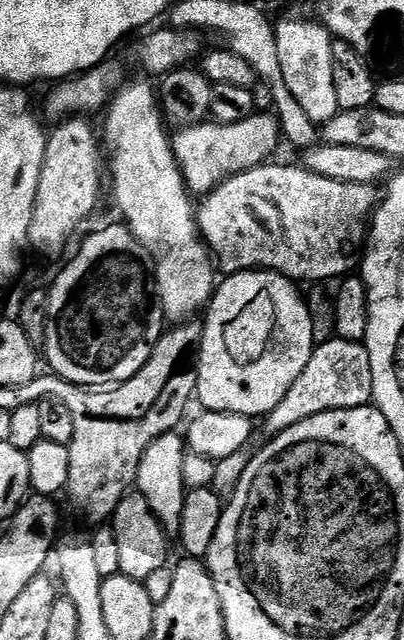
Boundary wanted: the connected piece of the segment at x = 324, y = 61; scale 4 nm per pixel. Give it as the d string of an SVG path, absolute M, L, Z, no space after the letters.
M317 19L311 20L282 20L277 21L278 49L280 50L280 66L284 66L284 78L296 94L300 106L308 110L308 118L312 118L315 124L326 124L340 111L336 102L336 82L334 81L334 40L330 32Z

